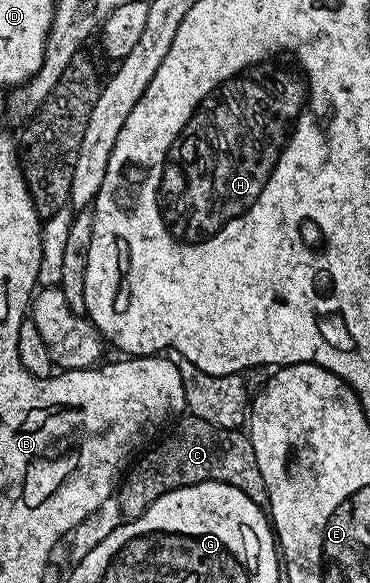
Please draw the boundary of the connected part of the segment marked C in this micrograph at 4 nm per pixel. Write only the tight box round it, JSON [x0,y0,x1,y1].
[115,414,268,520]

